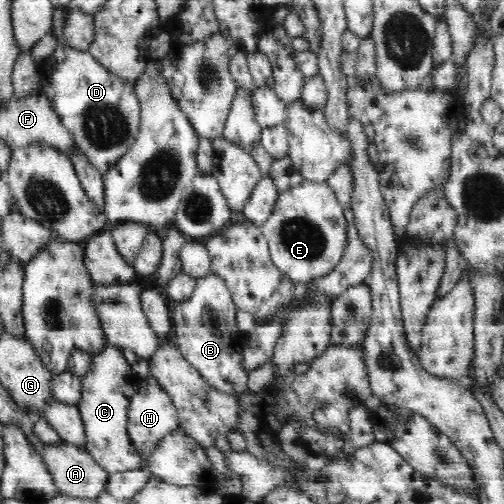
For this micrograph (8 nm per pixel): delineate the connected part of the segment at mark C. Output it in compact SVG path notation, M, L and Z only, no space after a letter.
M110 345L91 358L90 368L81 378L83 387L77 404L83 422L84 449L109 473L146 468L127 431L129 404L138 389L132 364L118 347Z

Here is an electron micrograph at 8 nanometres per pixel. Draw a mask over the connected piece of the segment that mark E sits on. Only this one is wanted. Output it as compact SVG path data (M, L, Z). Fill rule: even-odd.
M304 180L287 191L281 191L275 207L272 215L259 226L268 241L272 262L299 286L327 275L343 255L348 224L327 181Z

